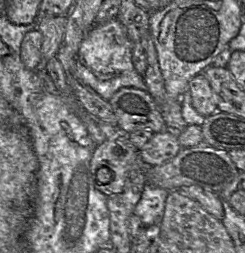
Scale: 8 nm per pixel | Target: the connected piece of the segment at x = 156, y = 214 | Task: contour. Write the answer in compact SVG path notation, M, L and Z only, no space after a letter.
M146 183L133 213L140 217L147 227L155 224L160 225L168 193L169 191L166 189Z

